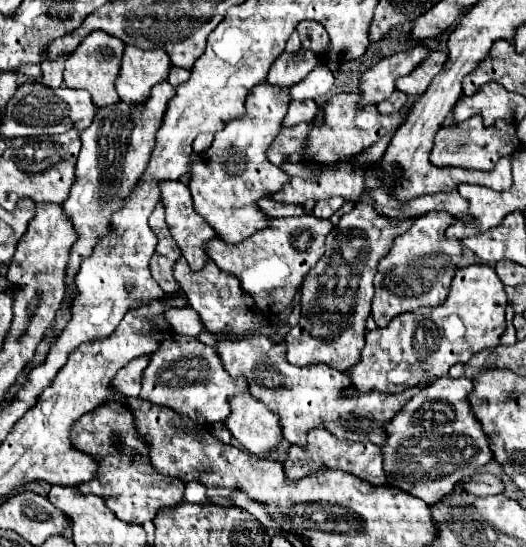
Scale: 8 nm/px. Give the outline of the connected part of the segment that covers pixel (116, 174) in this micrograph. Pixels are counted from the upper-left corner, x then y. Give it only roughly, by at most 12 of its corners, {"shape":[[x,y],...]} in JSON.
{"shape":[[175,88],[99,108],[63,210],[73,276],[135,188]]}

